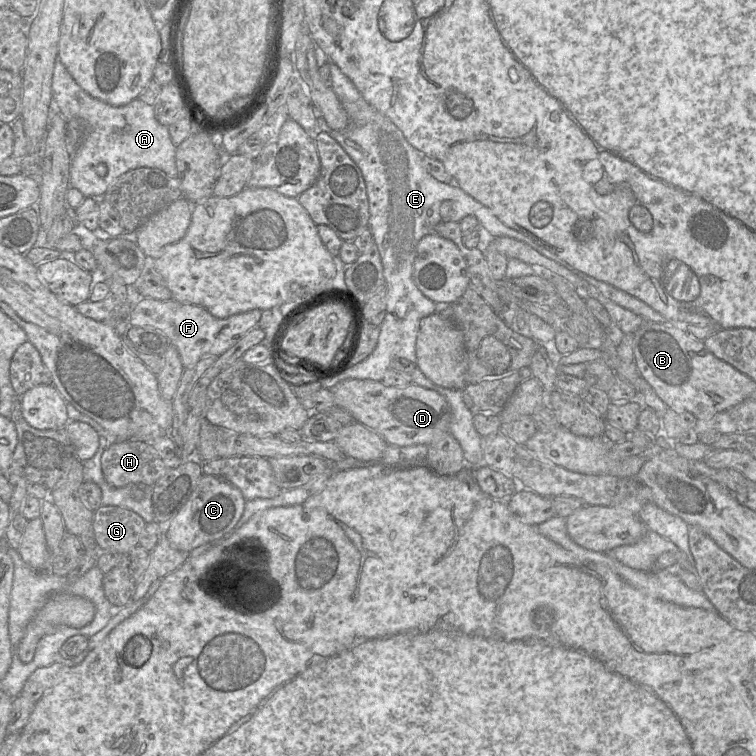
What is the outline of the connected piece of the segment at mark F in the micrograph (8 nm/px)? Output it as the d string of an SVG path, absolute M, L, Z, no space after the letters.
M139 298L131 310L129 323L130 326L151 326L161 331L170 345L177 349L183 367L191 368L201 359L209 356L219 357L231 348L246 333L258 326L261 313L261 310L254 309L218 319L201 306L180 303L174 299Z

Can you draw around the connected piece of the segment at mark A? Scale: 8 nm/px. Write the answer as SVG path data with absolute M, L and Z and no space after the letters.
M57 58L52 77L52 97L56 110L65 118L82 118L88 123L88 135L82 144L80 151L84 150L84 157L92 156L98 159L98 167L104 164L107 168L105 182L109 182L109 187L124 173L141 167L158 168L164 171L171 178L177 178L176 147L171 139L168 127L162 125L156 118L154 107L146 104L140 98L132 100L124 106L113 106L100 99L94 98L71 76L65 65Z

